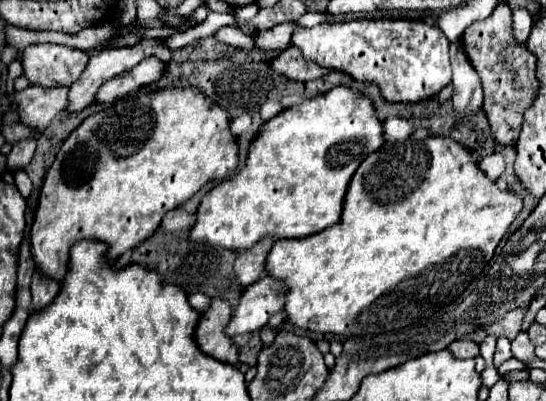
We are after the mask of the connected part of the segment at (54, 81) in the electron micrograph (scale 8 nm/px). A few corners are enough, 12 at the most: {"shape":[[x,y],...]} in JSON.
{"shape":[[27,46],[23,74],[35,86],[71,86],[87,52]]}

